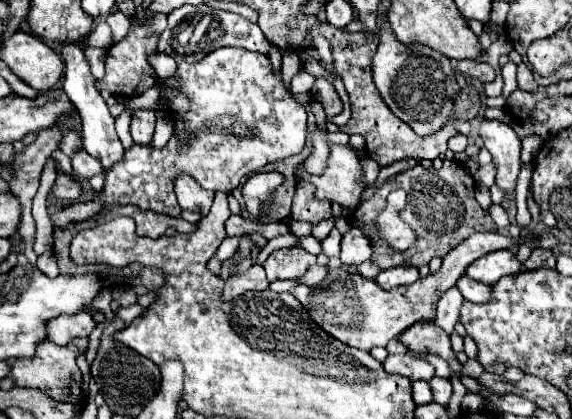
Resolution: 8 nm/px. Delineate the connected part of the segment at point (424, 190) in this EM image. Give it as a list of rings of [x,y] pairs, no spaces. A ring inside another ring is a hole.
[[[443,158],[443,166],[439,170],[435,168],[425,168],[421,164],[391,176],[389,180],[385,180],[375,194],[365,200],[357,212],[351,216],[351,224],[359,226],[365,230],[365,234],[371,238],[373,242],[373,258],[371,262],[375,262],[381,270],[393,268],[393,266],[423,266],[429,264],[429,260],[433,256],[445,256],[449,254],[457,244],[461,244],[465,238],[469,238],[475,232],[497,232],[495,222],[491,220],[491,216],[487,216],[487,212],[477,204],[475,200],[475,180],[473,176],[465,170],[463,164],[459,164],[457,160],[447,160]],[[393,190],[405,190],[407,192],[407,206],[401,210],[401,220],[405,224],[411,226],[411,230],[415,232],[417,240],[411,248],[397,252],[393,248],[387,246],[385,240],[381,240],[379,232],[377,232],[377,214],[385,208],[385,198],[389,192]]]

